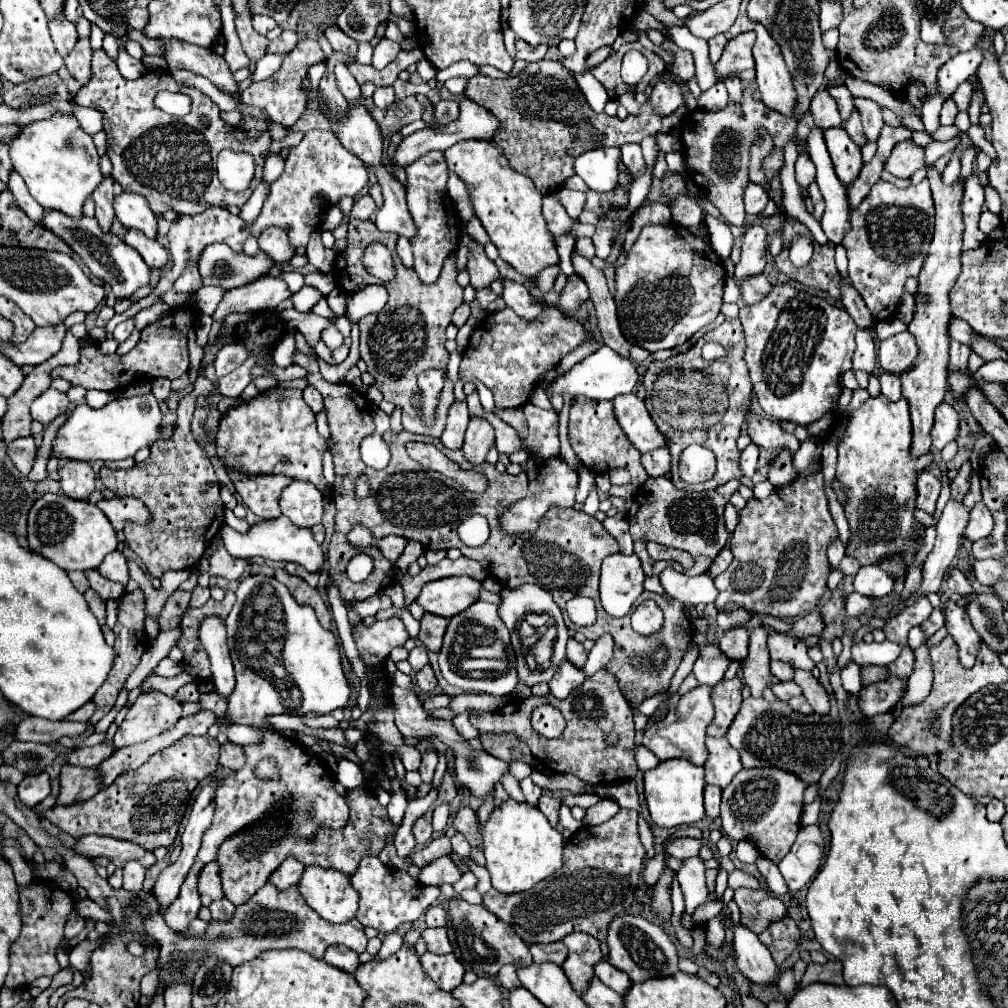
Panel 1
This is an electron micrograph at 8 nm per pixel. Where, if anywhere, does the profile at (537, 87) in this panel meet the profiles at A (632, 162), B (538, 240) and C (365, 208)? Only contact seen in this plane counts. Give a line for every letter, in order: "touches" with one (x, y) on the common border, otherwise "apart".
A: touches (629, 142)
B: touches (515, 169)
C: apart

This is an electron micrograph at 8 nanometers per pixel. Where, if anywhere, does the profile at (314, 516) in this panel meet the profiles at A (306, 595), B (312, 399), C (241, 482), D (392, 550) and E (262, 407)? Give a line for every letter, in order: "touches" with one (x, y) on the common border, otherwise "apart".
A: apart
B: apart
C: touches (279, 496)
D: apart
E: touches (311, 483)

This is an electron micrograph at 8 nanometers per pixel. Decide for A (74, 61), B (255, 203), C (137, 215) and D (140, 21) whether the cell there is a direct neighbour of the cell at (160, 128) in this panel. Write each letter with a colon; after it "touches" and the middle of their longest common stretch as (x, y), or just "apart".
A: touches (91, 70)
B: touches (250, 195)
C: touches (144, 198)
D: apart

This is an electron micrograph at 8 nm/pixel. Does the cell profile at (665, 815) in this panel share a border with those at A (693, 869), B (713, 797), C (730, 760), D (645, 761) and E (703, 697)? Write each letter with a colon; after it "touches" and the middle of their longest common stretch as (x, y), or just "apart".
A: apart
B: touches (703, 800)
C: touches (704, 774)
D: touches (653, 767)
E: touches (683, 759)

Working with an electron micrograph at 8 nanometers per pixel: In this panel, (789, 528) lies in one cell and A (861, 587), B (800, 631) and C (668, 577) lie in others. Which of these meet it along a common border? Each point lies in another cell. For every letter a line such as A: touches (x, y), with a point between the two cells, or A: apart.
A: apart
B: touches (803, 615)
C: touches (716, 588)

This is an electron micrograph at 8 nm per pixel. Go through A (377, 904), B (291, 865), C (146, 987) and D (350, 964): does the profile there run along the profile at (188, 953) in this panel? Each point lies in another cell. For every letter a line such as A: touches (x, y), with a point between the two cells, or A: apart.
A: touches (359, 922)
B: touches (279, 888)
C: touches (157, 970)
D: touches (343, 945)

